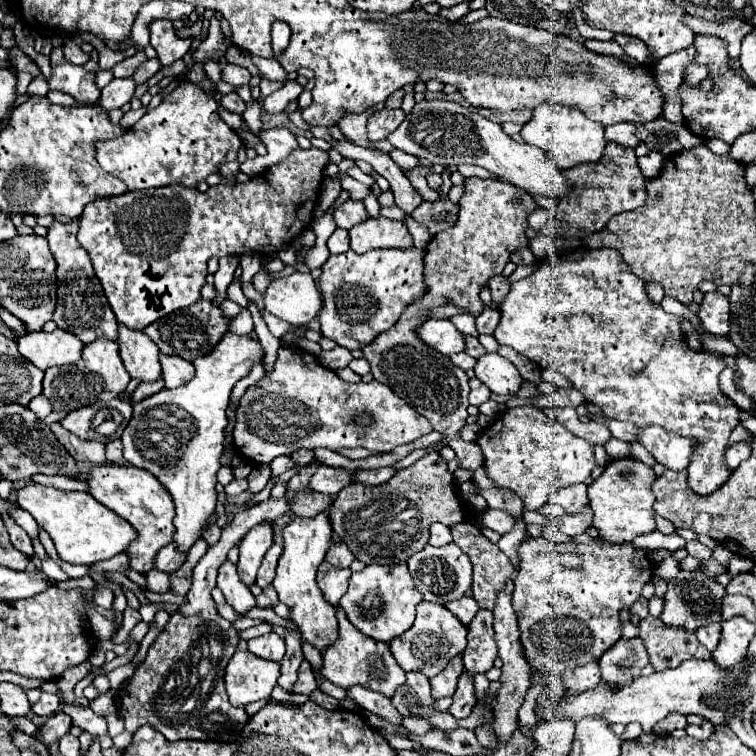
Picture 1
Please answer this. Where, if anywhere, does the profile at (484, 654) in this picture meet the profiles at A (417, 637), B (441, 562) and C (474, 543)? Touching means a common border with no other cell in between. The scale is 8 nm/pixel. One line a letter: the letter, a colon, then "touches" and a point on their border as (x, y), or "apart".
A: touches (466, 640)
B: apart
C: touches (485, 609)

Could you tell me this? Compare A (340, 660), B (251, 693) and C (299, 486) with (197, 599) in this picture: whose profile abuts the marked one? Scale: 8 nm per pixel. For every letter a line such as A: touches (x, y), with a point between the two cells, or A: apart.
A: apart
B: touches (224, 683)
C: touches (288, 504)

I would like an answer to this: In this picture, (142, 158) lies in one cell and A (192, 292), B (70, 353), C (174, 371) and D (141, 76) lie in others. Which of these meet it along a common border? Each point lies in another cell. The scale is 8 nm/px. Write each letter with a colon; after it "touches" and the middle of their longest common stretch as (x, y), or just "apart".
A: touches (162, 186)
B: apart
C: apart
D: apart

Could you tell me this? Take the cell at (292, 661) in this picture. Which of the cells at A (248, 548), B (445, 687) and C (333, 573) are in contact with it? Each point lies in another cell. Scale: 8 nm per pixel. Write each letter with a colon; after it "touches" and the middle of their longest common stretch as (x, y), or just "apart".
A: apart
B: apart
C: apart

